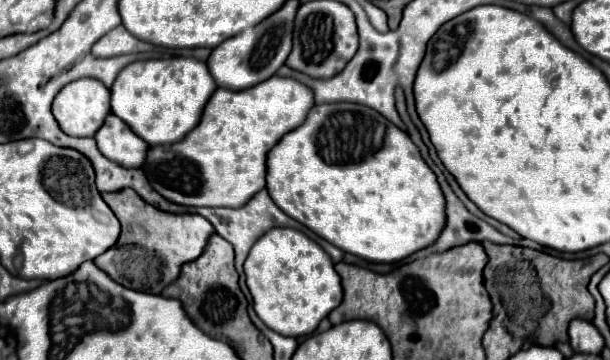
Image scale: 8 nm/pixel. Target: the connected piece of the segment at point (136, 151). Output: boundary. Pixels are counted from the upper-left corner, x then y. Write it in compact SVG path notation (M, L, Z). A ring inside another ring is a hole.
M109 114L105 124L95 134L101 154L119 166L141 168L147 160L149 144L145 144L121 118Z

